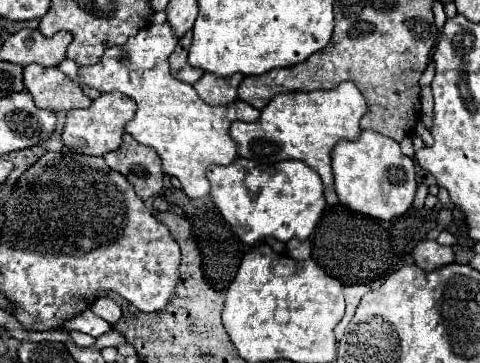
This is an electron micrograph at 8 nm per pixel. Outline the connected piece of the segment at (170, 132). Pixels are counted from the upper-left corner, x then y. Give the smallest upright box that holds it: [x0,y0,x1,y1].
[79,22,261,198]

